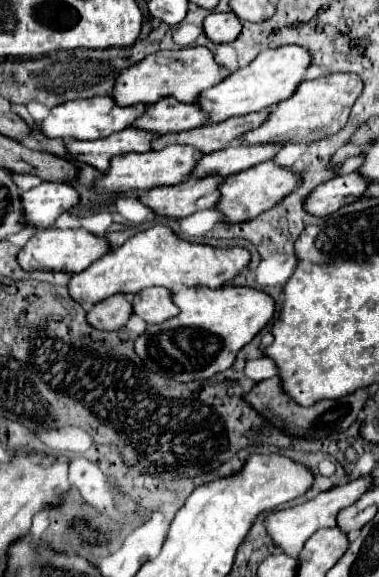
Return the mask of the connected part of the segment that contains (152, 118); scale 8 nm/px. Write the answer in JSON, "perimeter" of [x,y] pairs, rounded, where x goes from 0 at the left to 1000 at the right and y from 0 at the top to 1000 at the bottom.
{"perimeter":[[[438,168],[406,182],[385,182],[385,192],[348,213],[354,224],[375,224],[406,234],[475,231],[549,213],[549,203],[507,179],[470,179]]]}

